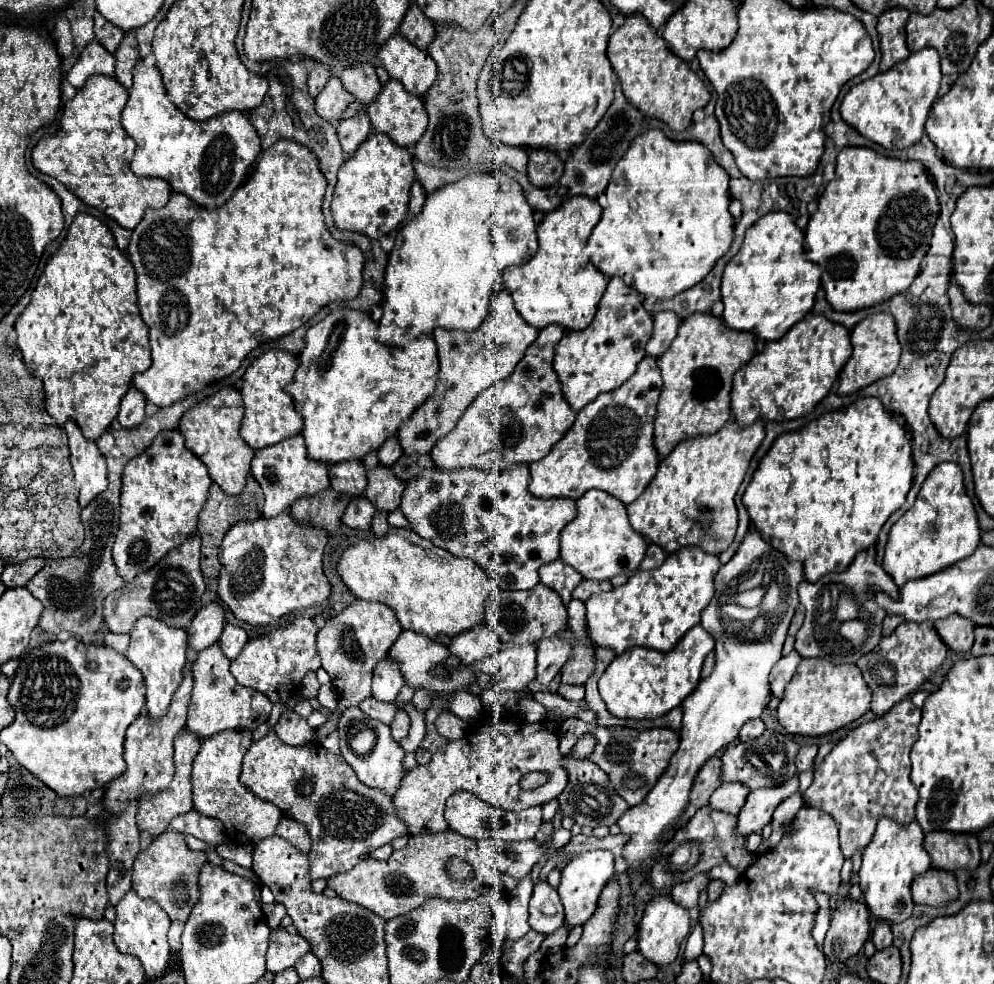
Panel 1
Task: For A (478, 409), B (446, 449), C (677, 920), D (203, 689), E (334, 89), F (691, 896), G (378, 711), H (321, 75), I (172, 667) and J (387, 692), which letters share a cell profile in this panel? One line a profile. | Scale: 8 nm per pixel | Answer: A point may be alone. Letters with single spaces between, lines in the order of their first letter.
A B
C
D
E
F
G
H
I
J

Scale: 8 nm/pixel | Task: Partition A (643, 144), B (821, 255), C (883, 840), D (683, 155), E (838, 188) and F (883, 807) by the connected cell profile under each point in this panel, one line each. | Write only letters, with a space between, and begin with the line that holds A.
A D
B E
C
F

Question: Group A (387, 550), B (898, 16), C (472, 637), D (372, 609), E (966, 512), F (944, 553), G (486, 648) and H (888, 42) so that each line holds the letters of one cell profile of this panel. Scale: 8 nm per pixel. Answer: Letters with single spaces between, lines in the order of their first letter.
A
B H
C G
D
E F

